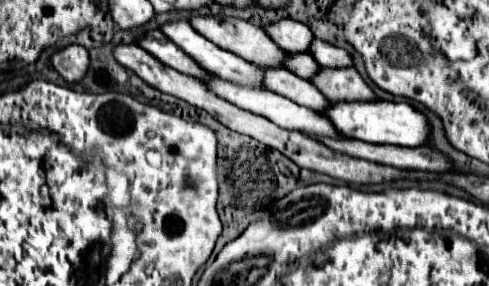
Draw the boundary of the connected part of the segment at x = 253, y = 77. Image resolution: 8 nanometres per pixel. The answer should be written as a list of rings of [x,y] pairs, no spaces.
[[[187,20],[165,22],[161,24],[161,32],[203,70],[217,72],[219,76],[229,76],[229,80],[241,80],[241,84],[261,84],[261,80],[257,80],[257,72],[253,72],[253,64],[209,42],[205,36],[195,32]]]

